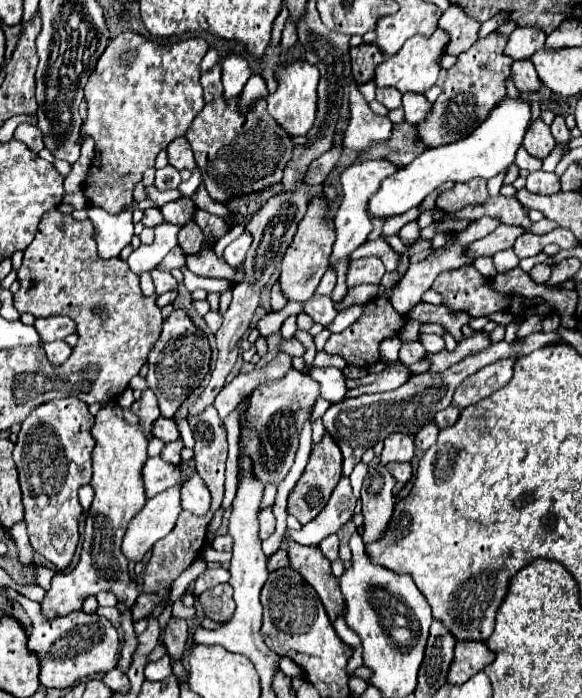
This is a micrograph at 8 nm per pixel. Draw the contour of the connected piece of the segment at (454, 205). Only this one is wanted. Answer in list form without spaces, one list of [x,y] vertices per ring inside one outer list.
[[[474,179],[474,181],[466,181],[466,183],[456,183],[452,189],[442,191],[436,197],[436,207],[454,213],[454,211],[460,211],[468,205],[484,203],[488,197],[490,195],[486,189],[486,181]]]

